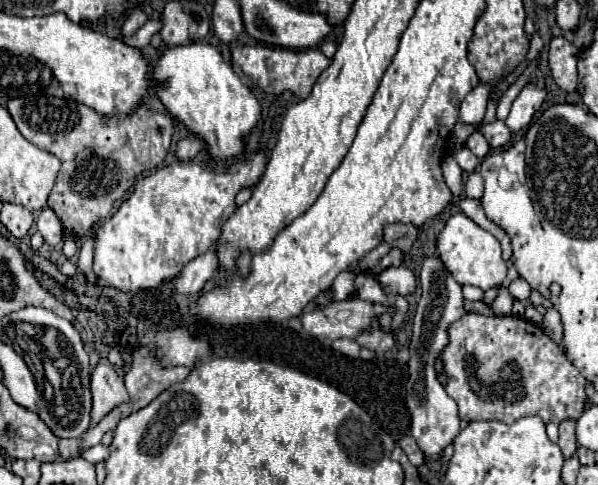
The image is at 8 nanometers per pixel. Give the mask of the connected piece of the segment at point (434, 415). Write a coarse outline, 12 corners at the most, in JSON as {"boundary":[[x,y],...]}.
{"boundary":[[437,254],[419,270],[407,408],[419,448],[437,458],[457,436],[457,404],[435,362],[463,292]]}

